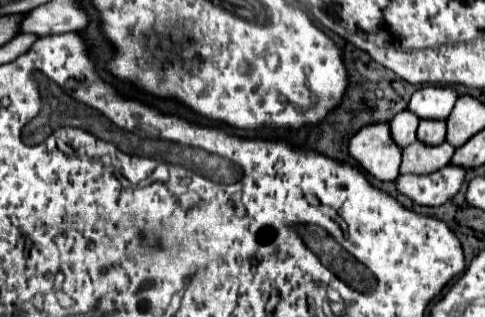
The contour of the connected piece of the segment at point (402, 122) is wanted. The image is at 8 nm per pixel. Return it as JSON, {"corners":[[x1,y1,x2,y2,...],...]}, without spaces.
{"corners":[[403,110,391,120,391,134,395,142,399,142,399,146,405,148,411,142,415,142,417,126,419,126,419,118,411,110]]}

